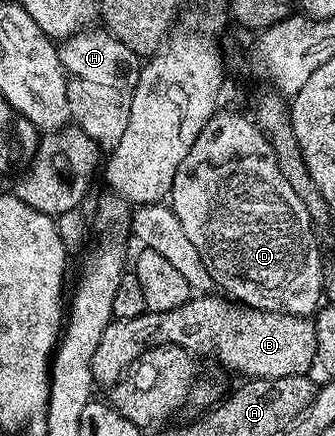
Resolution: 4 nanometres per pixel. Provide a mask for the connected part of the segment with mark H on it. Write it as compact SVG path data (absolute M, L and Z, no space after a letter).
M98 27L65 38L58 45L58 58L67 75L66 90L73 124L97 141L103 150L113 149L120 135L124 135L124 127L128 127L128 111L136 91L140 58Z

